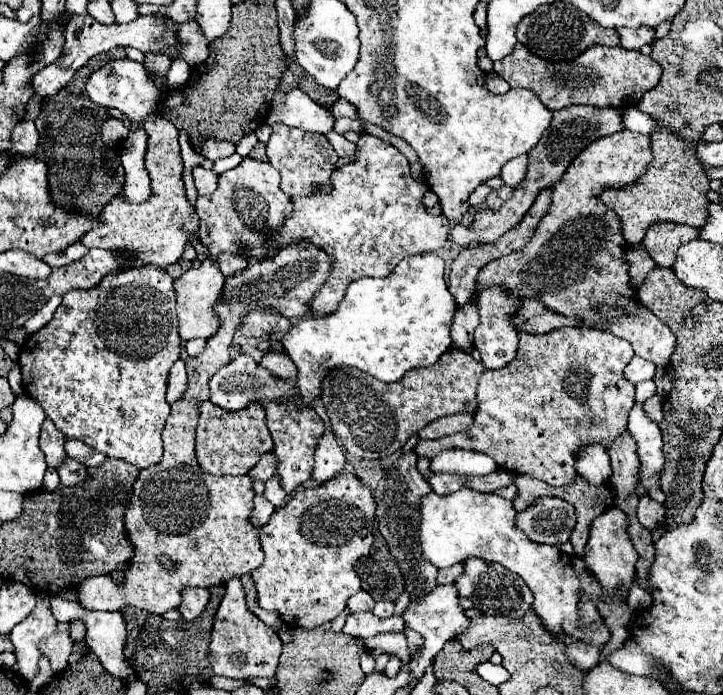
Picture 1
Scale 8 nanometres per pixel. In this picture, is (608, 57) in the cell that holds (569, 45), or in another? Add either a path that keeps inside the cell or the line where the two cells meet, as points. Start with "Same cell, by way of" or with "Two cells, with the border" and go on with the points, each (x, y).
Two cells, with the border (518, 43), (523, 44), (538, 58), (543, 58), (553, 63), (571, 62), (580, 54), (583, 54), (590, 46), (621, 47)

